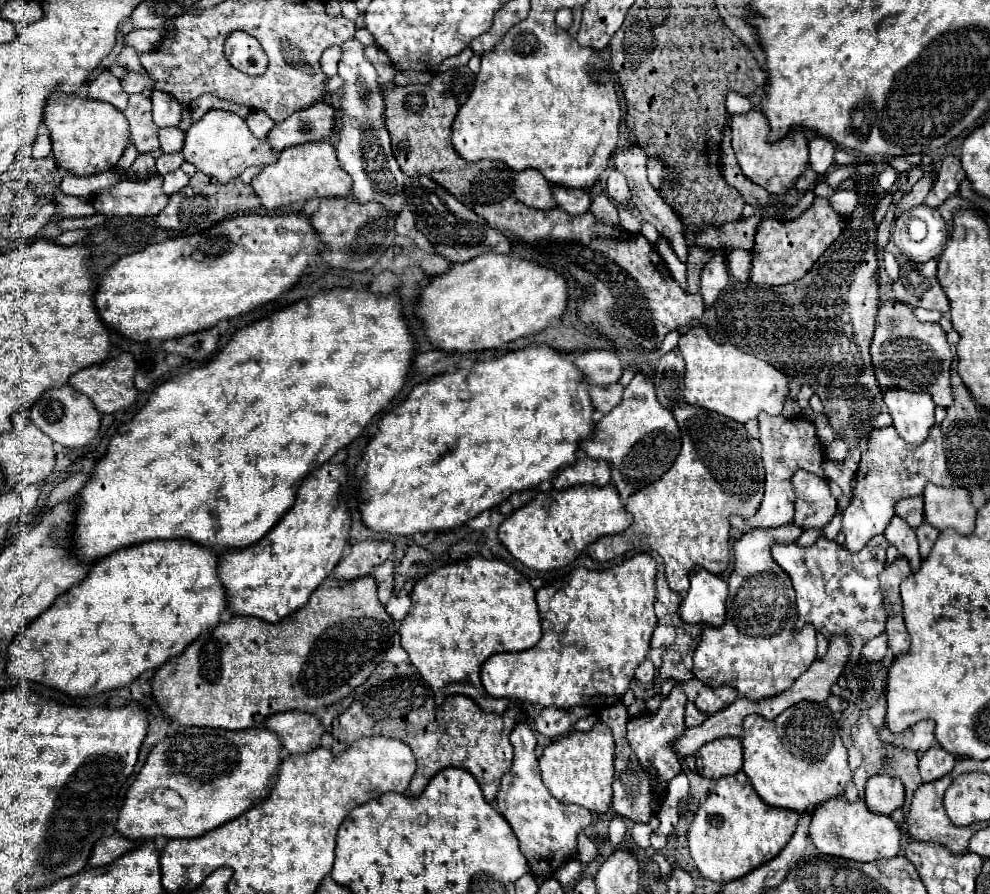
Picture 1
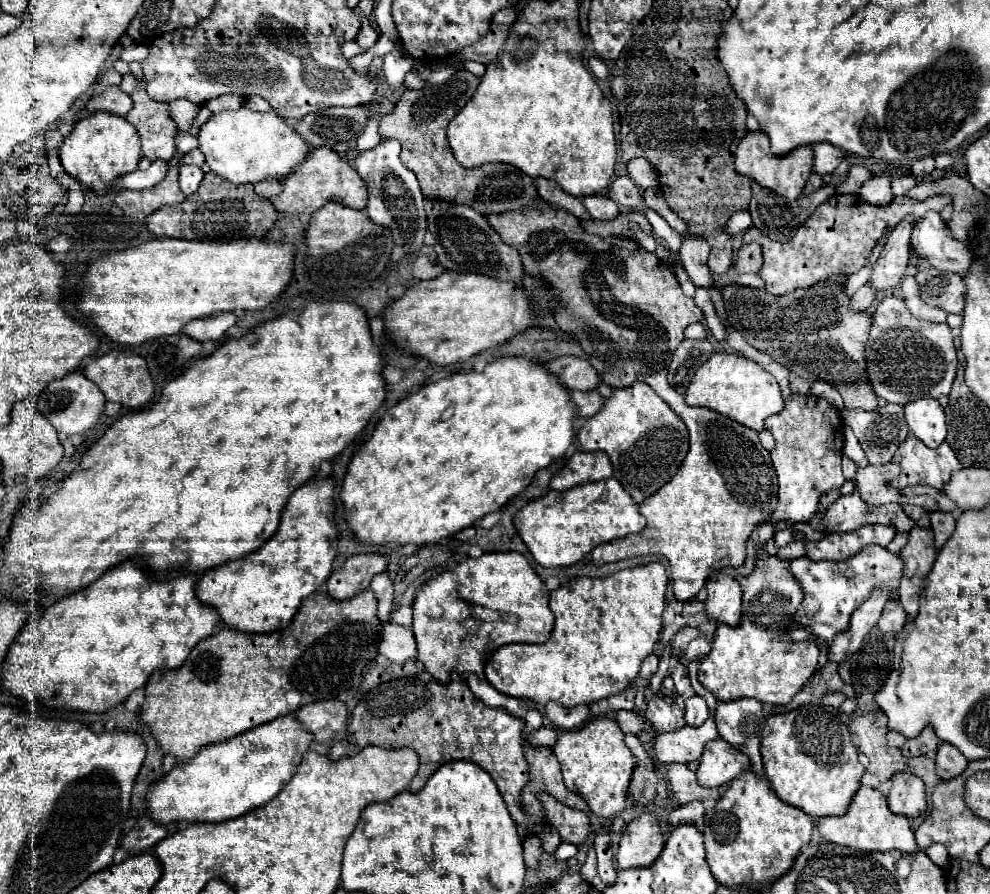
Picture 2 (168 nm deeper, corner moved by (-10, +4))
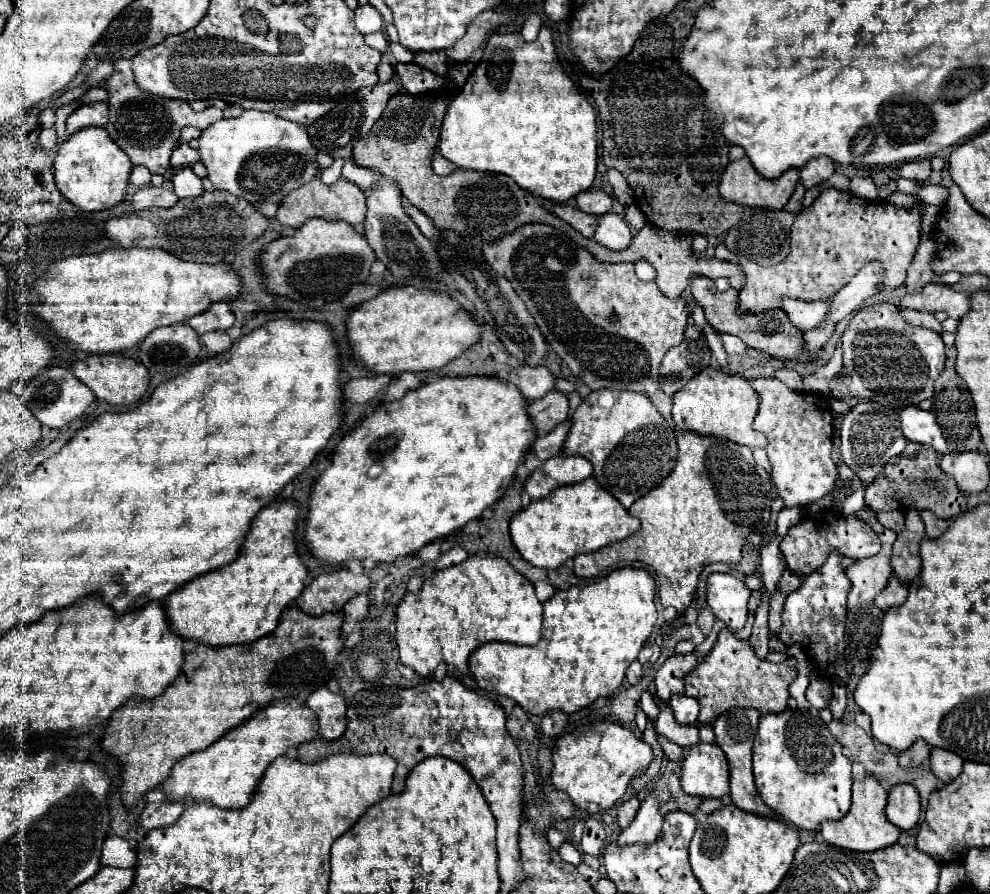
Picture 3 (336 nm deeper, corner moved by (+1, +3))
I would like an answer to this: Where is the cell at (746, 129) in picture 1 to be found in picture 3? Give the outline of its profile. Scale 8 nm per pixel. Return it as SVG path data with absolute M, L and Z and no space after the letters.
M747 157L731 161L723 173L719 191L725 199L749 207L783 209L799 181L797 169L787 169L777 179L765 179Z

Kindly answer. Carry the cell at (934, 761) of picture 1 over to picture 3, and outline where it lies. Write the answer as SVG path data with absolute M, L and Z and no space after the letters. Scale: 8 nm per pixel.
M937 747L931 749L931 771L939 781L943 783L953 781L961 773L961 767L963 767L963 759L953 751L937 749Z

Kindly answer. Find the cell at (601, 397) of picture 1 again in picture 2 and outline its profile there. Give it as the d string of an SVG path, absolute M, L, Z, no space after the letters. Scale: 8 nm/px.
M572 390L570 398L572 398L572 404L576 406L576 412L578 412L580 418L594 416L602 408L602 402L604 402L602 396L596 390L588 390L588 392Z

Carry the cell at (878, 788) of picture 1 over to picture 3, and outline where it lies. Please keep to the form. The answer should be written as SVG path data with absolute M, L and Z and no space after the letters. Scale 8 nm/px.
M897 783L891 791L889 791L889 799L887 799L887 819L901 827L903 831L913 829L919 823L919 815L921 815L921 807L917 809L917 791L913 785L909 783Z

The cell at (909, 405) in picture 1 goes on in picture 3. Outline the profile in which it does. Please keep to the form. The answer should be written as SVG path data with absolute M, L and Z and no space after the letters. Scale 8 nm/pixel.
M909 405L899 413L899 417L901 417L901 431L907 437L907 441L929 445L937 453L947 451L945 437L931 411L923 411L917 405Z

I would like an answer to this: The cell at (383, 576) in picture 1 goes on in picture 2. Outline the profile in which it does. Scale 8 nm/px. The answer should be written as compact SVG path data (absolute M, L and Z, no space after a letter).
M378 574L372 584L370 584L370 590L374 592L376 600L378 600L378 620L380 622L386 622L388 616L390 616L390 610L392 610L392 600L394 600L394 590L392 590L392 582L388 578L388 574Z

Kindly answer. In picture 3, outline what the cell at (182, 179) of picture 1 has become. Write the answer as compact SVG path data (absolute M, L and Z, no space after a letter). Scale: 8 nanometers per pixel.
M179 167L175 169L175 175L171 177L175 185L175 193L185 199L185 197L199 197L203 193L201 179L191 171L191 167Z

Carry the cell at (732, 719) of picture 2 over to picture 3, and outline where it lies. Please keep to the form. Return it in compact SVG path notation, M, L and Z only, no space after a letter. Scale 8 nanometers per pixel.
M733 707L727 713L719 715L713 723L713 731L715 731L715 743L723 749L723 753L727 755L729 761L729 769L731 769L731 801L749 811L749 813L757 813L757 815L765 815L765 817L777 817L775 811L771 811L763 799L759 797L757 789L755 789L755 781L753 781L753 769L751 769L751 747L757 735L757 723L759 723L759 711L757 709L741 709L741 707Z

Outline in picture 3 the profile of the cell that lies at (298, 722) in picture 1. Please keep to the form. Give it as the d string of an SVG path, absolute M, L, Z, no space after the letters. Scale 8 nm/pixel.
M327 687L313 691L305 705L317 715L319 721L319 737L323 739L339 739L347 727L345 723L345 701L343 695L331 693Z

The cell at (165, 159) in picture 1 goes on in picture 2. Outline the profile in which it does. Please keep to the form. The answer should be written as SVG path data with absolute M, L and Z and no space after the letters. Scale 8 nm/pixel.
M192 150L188 154L184 154L182 158L178 158L176 166L182 166L182 164L196 164L196 166L202 166L204 164L204 154L200 150Z

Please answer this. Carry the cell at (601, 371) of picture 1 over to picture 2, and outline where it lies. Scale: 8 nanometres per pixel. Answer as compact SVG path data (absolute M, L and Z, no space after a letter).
M562 356L544 364L550 374L554 374L562 386L568 390L594 390L600 384L598 372L582 358Z

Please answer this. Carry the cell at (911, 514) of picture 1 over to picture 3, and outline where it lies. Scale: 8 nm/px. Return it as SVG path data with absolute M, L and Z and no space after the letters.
M887 511L887 513L879 513L877 521L893 531L901 531L905 527L905 515L901 511Z

